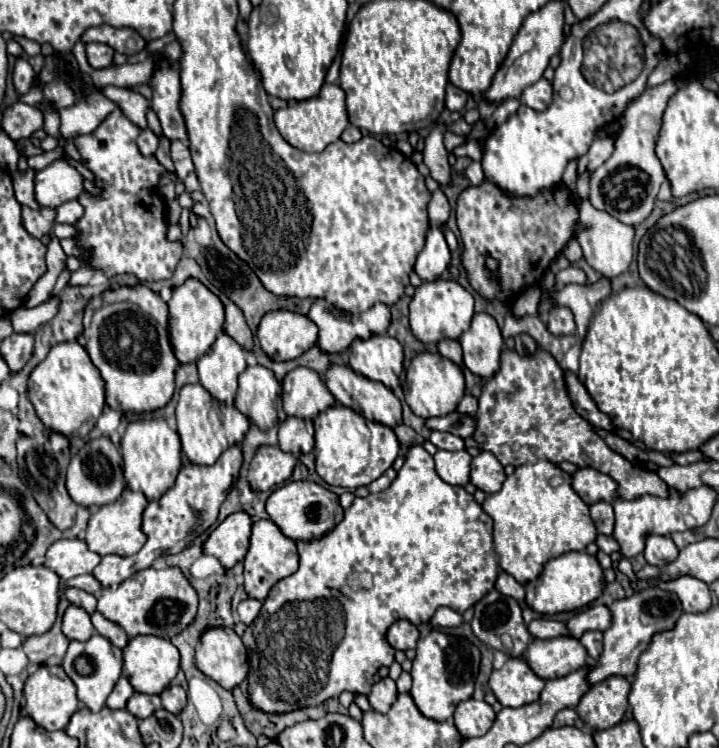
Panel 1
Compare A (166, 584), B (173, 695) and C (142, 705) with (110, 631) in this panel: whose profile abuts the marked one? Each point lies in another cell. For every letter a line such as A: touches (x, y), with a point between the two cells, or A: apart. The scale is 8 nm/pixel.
A: touches (113, 622)
B: apart
C: apart

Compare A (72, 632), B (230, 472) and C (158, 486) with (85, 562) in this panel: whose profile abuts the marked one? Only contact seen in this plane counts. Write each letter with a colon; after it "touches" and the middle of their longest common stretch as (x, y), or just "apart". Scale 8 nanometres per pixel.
A: apart
B: touches (96, 565)
C: apart

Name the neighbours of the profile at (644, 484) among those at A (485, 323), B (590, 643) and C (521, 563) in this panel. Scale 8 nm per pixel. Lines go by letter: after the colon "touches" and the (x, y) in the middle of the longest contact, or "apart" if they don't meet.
A: touches (499, 363)
B: apart
C: touches (536, 461)

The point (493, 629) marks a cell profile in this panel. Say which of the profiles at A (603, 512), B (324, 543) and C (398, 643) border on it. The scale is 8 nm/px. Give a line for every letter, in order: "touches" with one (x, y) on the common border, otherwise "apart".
A: apart
B: touches (483, 595)
C: apart

